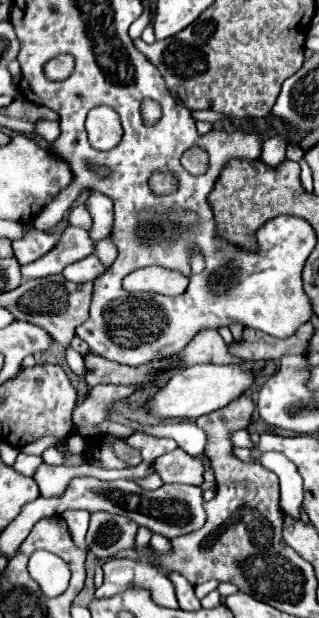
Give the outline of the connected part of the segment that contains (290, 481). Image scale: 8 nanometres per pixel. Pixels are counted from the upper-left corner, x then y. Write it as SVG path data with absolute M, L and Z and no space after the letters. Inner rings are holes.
M264 452L258 458L258 464L272 470L279 478L280 506L290 514L290 518L300 518L300 504L302 504L302 480L296 472L296 466L280 454Z

